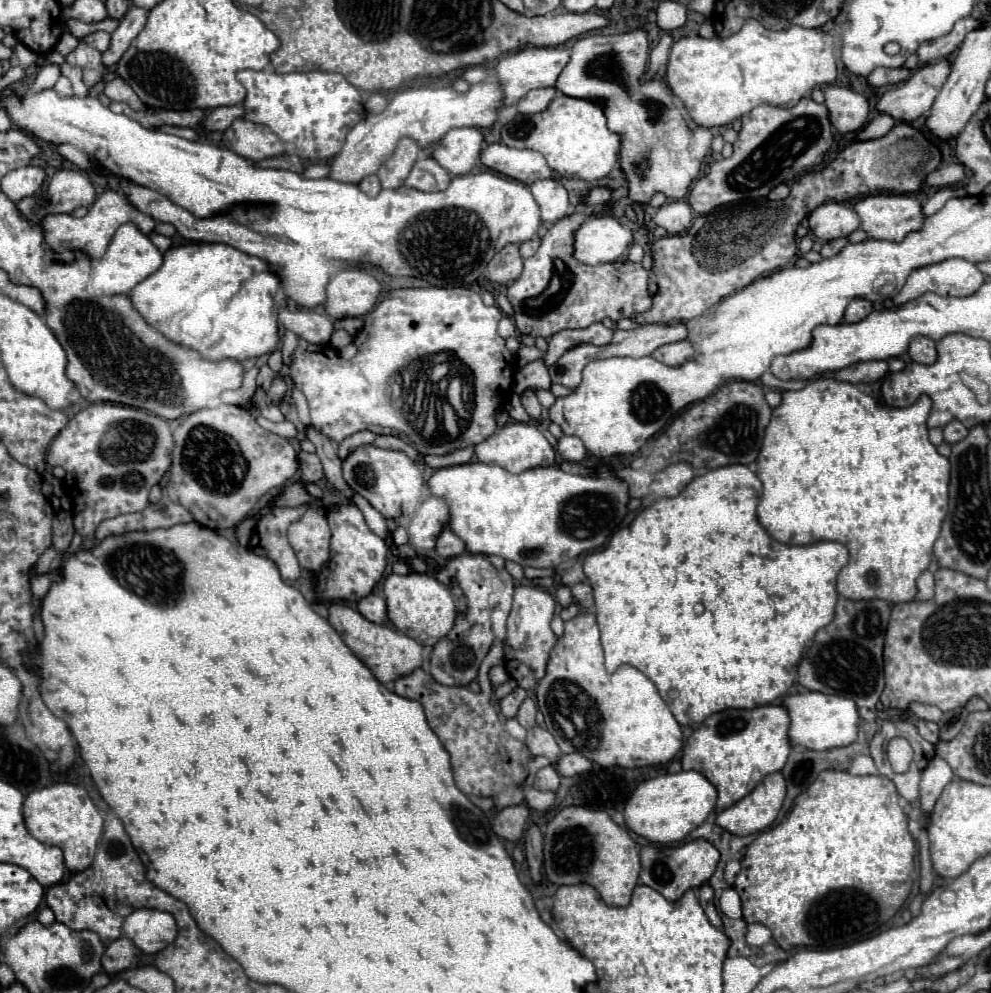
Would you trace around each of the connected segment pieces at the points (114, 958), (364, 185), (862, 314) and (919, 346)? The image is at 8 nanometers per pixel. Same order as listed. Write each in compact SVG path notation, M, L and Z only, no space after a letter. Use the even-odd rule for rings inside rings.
M121 937L105 949L103 971L107 975L115 975L115 973L121 973L125 969L137 967L139 957L141 957L141 951L133 945L133 941L127 937Z
M369 175L367 179L363 179L363 181L359 183L359 189L361 189L365 195L375 197L375 195L381 191L381 183L379 183L377 175Z
M855 299L855 301L851 301L847 305L843 319L845 319L845 323L857 323L857 321L865 319L871 311L873 311L871 301L867 301L867 299Z
M915 337L909 345L909 357L915 363L923 363L923 365L931 365L937 359L937 351L935 351L935 341L927 339L927 337Z

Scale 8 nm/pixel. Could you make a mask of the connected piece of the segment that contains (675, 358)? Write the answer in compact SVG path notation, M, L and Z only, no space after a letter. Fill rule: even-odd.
M687 339L679 341L679 343L663 345L663 347L653 351L653 357L659 359L661 363L665 363L665 365L681 365L683 361L691 359L693 355L695 355L695 351L691 349L691 343Z

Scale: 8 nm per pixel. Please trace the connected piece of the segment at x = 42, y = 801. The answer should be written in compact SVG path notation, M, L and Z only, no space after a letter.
M55 783L43 789L31 791L23 801L23 817L29 833L45 843L55 845L63 851L65 865L69 871L83 871L91 865L97 849L97 841L103 829L103 817L95 809L87 791L71 783Z

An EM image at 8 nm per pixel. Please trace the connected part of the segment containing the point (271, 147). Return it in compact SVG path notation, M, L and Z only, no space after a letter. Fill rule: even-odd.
M235 119L235 123L223 133L223 147L251 161L261 161L285 153L285 143L271 133L269 127L251 123L247 119Z

